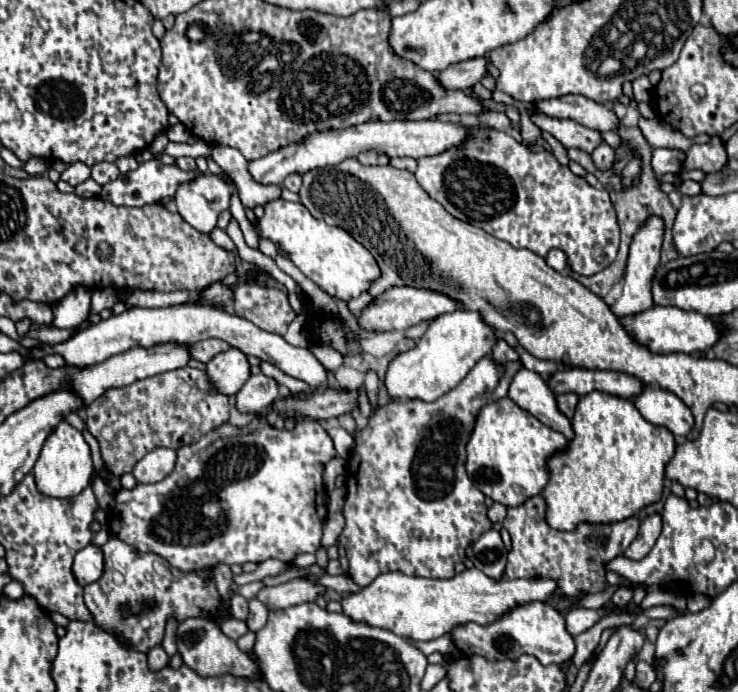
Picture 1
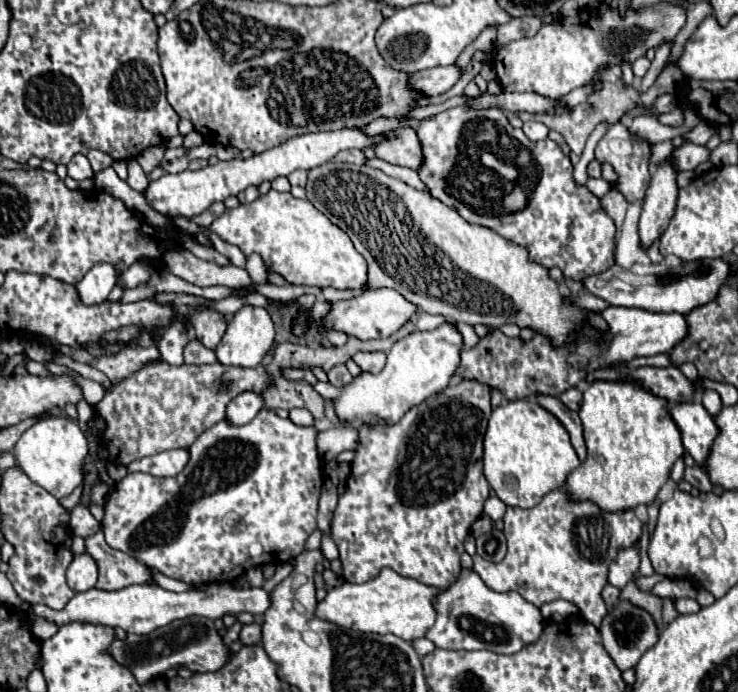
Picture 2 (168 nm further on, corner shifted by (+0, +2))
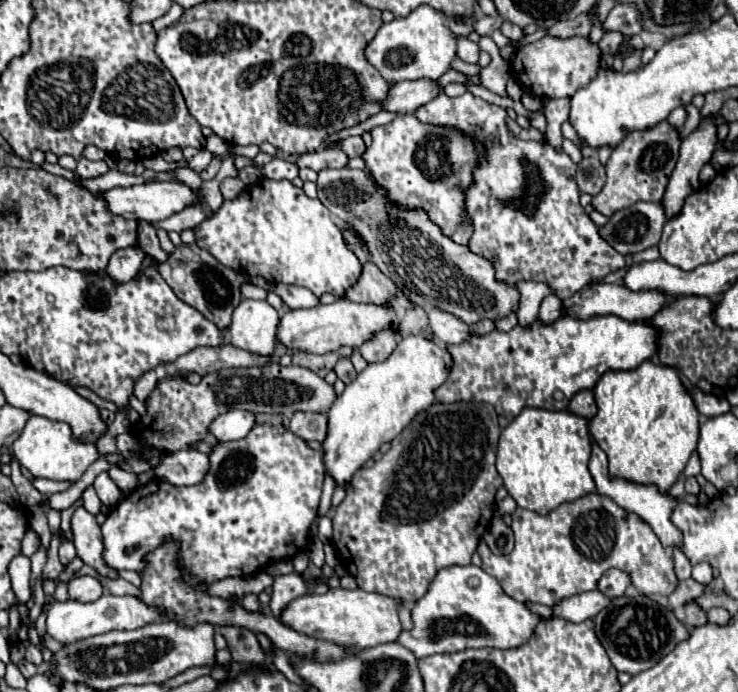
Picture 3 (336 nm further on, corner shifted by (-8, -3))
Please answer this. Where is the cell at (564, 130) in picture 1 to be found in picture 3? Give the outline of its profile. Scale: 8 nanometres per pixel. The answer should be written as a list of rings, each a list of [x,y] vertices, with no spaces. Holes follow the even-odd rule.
[[[660,122],[650,130],[628,134],[628,138],[612,152],[606,164],[606,184],[592,198],[592,206],[604,216],[612,216],[614,212],[624,210],[640,200],[660,202],[668,186],[668,178],[678,162],[678,150],[680,136],[670,122]]]

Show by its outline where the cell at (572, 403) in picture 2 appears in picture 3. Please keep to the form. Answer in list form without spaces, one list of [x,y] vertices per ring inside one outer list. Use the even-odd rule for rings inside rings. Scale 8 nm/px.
[[[578,392],[570,400],[568,410],[552,412],[542,408],[524,408],[520,416],[516,416],[502,430],[496,466],[508,494],[516,500],[520,508],[548,514],[564,502],[572,502],[596,492],[592,474],[588,470],[588,460],[592,454],[588,420],[592,420],[598,412],[594,392]]]

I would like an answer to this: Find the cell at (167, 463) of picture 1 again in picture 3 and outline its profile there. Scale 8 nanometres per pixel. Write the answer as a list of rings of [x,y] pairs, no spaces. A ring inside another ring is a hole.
[[[178,450],[174,454],[166,454],[154,468],[160,480],[174,486],[194,486],[206,478],[206,470],[210,470],[210,460],[206,454],[196,450]]]

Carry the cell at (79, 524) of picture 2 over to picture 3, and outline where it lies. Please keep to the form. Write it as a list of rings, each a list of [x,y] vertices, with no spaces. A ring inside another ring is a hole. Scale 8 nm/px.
[[[88,486],[88,488],[82,492],[82,506],[84,506],[88,512],[92,512],[92,514],[98,514],[98,512],[100,512],[102,502],[100,502],[94,486]]]

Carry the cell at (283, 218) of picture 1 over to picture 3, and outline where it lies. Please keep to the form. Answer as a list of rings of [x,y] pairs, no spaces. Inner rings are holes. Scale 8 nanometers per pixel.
[[[262,178],[258,184],[244,188],[234,200],[224,200],[224,204],[206,220],[194,228],[196,244],[214,254],[224,266],[234,270],[244,270],[250,276],[262,276],[268,282],[284,282],[294,286],[304,286],[316,296],[330,292],[334,296],[344,294],[360,276],[362,264],[344,244],[342,232],[336,228],[330,210],[318,200],[308,198],[302,188],[296,188],[290,180],[268,180]]]

